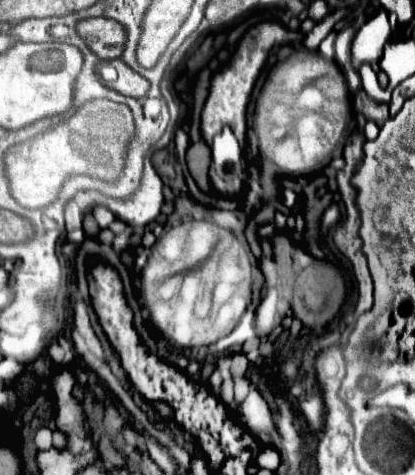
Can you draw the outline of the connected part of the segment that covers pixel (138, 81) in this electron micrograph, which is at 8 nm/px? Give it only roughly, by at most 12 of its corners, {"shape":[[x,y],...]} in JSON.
{"shape":[[121,59],[109,63],[119,75],[111,89],[127,97],[145,97],[149,83]]}

